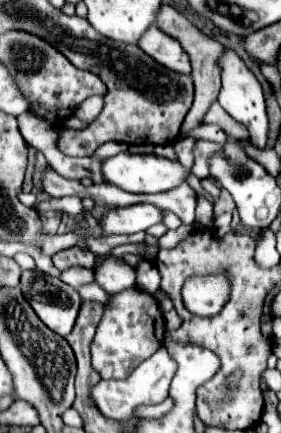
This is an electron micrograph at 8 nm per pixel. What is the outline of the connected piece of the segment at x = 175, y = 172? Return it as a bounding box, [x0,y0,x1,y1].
[103,153,189,193]

